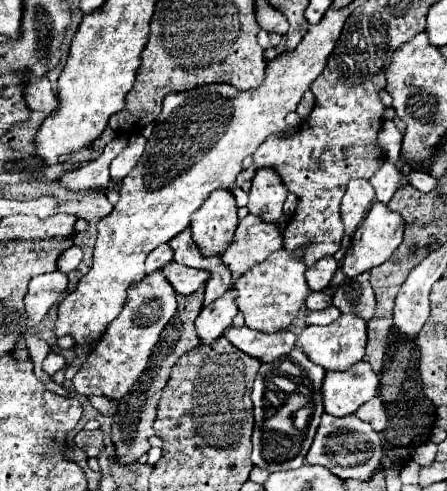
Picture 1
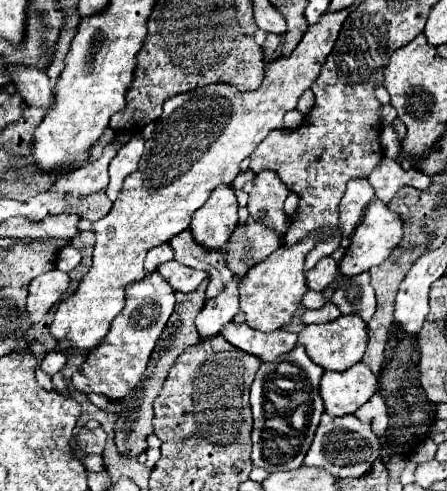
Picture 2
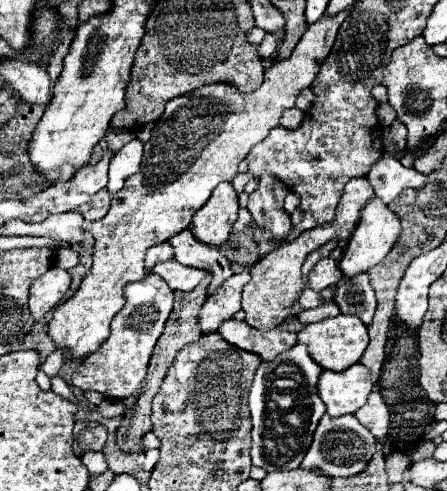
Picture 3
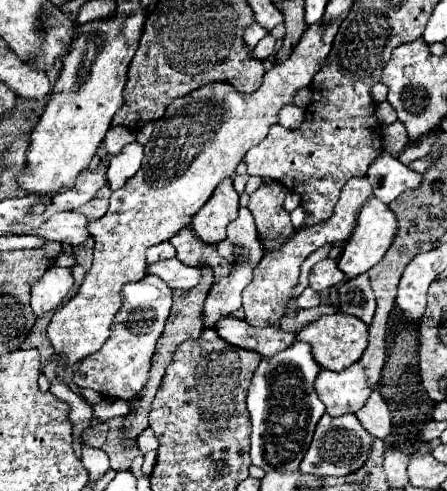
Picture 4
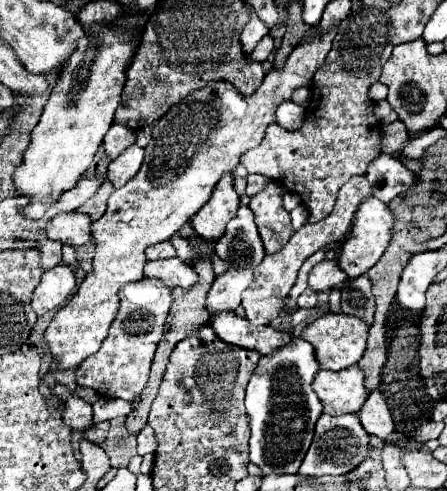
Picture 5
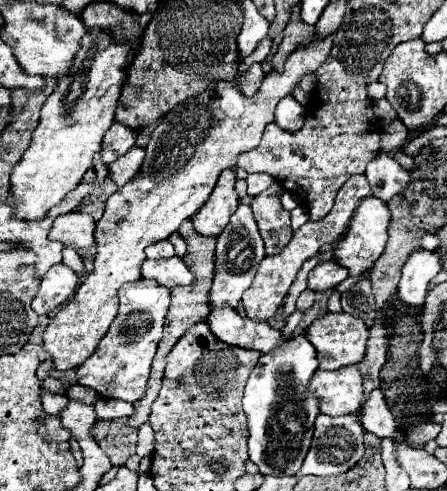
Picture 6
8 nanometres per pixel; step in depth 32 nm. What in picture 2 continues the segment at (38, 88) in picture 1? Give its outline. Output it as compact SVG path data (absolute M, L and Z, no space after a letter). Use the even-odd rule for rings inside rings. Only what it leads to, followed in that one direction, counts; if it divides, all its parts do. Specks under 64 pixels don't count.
M10 66L8 74L12 76L20 96L28 106L38 106L38 108L52 108L54 104L54 94L50 88L50 80L46 72L28 68L28 66Z

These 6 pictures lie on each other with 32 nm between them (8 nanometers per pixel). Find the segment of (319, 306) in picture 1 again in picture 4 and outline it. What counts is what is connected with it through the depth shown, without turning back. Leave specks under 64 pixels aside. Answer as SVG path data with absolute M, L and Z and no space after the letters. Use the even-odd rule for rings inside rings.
M306 288L306 290L296 298L296 302L298 302L300 308L314 308L314 306L320 304L320 294L314 292L312 288Z

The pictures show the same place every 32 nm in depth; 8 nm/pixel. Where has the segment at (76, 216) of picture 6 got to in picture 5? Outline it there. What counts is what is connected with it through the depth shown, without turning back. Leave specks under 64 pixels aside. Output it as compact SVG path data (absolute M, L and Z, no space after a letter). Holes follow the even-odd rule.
M62 212L48 222L44 232L50 240L58 240L62 244L78 248L92 240L90 224L92 220L82 212Z

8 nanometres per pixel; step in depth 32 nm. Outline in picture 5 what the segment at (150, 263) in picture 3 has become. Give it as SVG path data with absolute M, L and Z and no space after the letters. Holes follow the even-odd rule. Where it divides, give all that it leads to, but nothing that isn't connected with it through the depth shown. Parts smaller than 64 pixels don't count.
M160 242L146 250L148 260L162 260L162 258L172 258L172 256L176 256L176 250L172 248L170 242Z

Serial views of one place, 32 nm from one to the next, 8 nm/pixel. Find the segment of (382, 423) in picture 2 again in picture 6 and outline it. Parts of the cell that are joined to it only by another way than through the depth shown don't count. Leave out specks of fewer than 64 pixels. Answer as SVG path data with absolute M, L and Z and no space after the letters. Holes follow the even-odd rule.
M372 390L368 400L360 410L360 422L366 432L376 434L378 438L390 438L396 432L396 422L392 412L386 406L382 390Z

